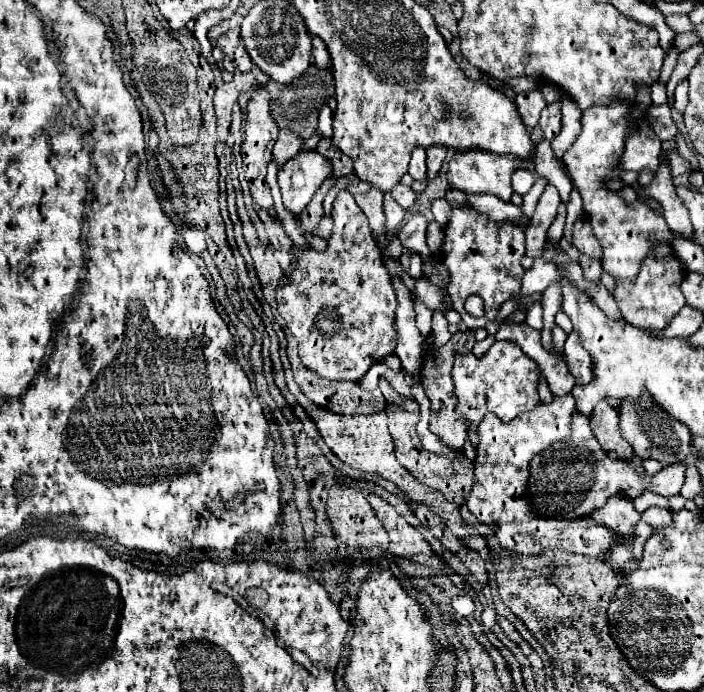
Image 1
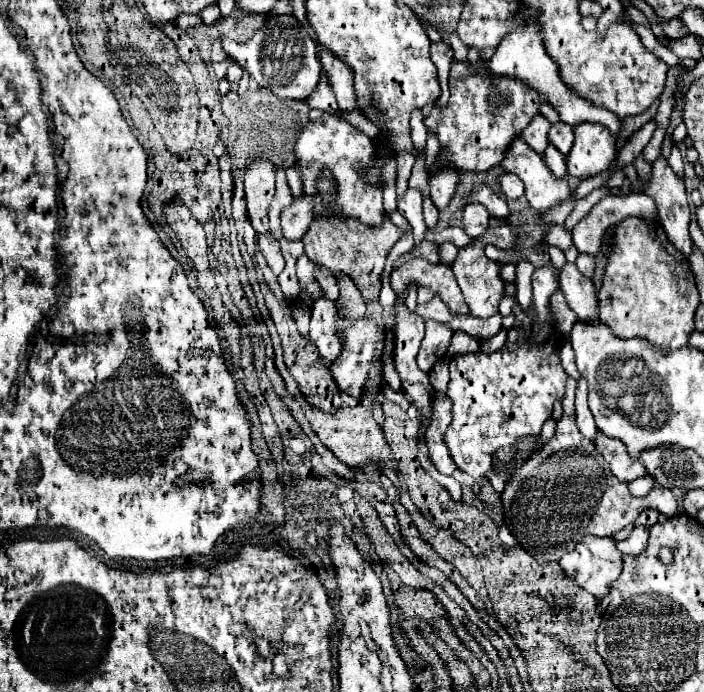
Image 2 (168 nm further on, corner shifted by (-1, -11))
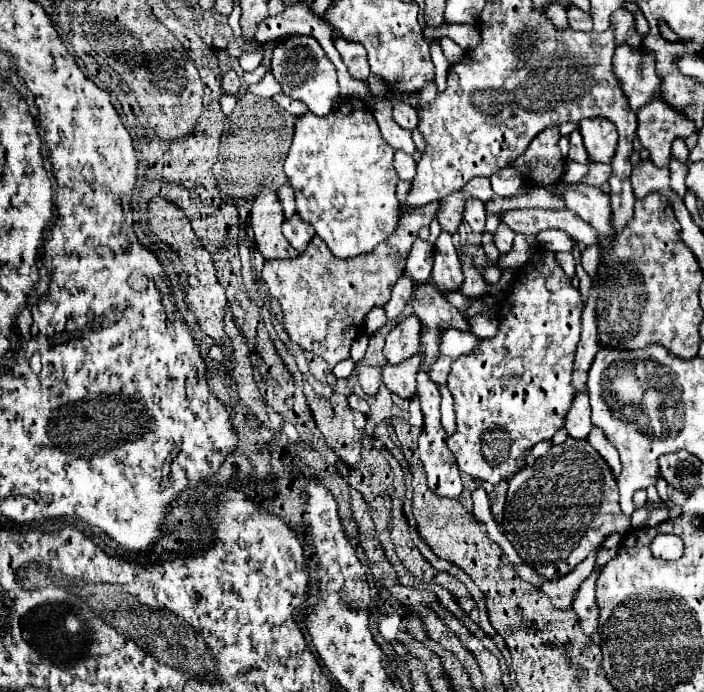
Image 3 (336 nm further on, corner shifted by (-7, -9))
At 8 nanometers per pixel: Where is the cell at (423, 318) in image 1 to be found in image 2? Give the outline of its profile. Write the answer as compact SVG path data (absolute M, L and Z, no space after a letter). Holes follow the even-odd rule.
M408 259L404 265L396 267L390 273L392 291L396 295L402 295L408 287L410 279L418 281L424 287L432 287L442 297L442 301L450 307L450 311L454 315L468 315L470 313L450 267L430 265L424 259Z

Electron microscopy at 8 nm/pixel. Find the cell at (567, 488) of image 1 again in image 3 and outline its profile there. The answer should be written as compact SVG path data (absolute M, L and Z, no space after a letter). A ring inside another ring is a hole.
M568 437L508 481L502 529L528 565L548 579L558 579L600 547L606 535L626 535L632 527L630 517L622 513L618 503L618 481L606 461L602 461L602 455L588 441Z

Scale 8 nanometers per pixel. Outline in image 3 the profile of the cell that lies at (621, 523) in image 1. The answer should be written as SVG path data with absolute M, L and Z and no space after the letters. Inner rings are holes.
M600 567L594 569L578 587L578 591L574 593L574 601L572 601L572 607L574 611L578 613L580 617L580 625L582 625L582 631L586 635L594 635L596 627L598 627L598 605L596 605L596 579L598 579L598 573L600 573Z

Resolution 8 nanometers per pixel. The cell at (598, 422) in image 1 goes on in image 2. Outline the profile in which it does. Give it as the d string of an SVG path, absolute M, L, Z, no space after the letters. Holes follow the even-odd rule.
M598 431L594 445L598 449L598 453L606 459L606 463L610 465L610 469L614 471L616 477L620 477L622 481L632 481L636 477L644 477L648 475L648 471L644 469L644 465L640 461L632 461L624 443L620 443L618 439L610 439L604 433Z

